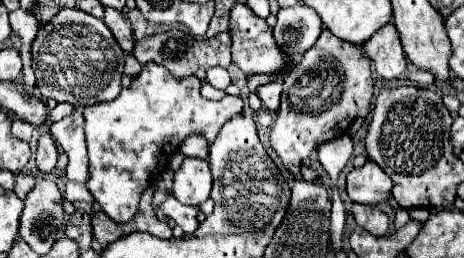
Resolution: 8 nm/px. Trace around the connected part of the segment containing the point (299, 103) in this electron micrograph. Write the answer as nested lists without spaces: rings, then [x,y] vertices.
[[[324,28],[316,44],[284,78],[282,104],[270,132],[272,148],[278,152],[284,166],[294,176],[300,176],[302,160],[308,160],[318,144],[346,134],[356,116],[364,118],[370,112],[372,92],[374,80],[370,60],[364,56],[362,46],[348,44]]]

